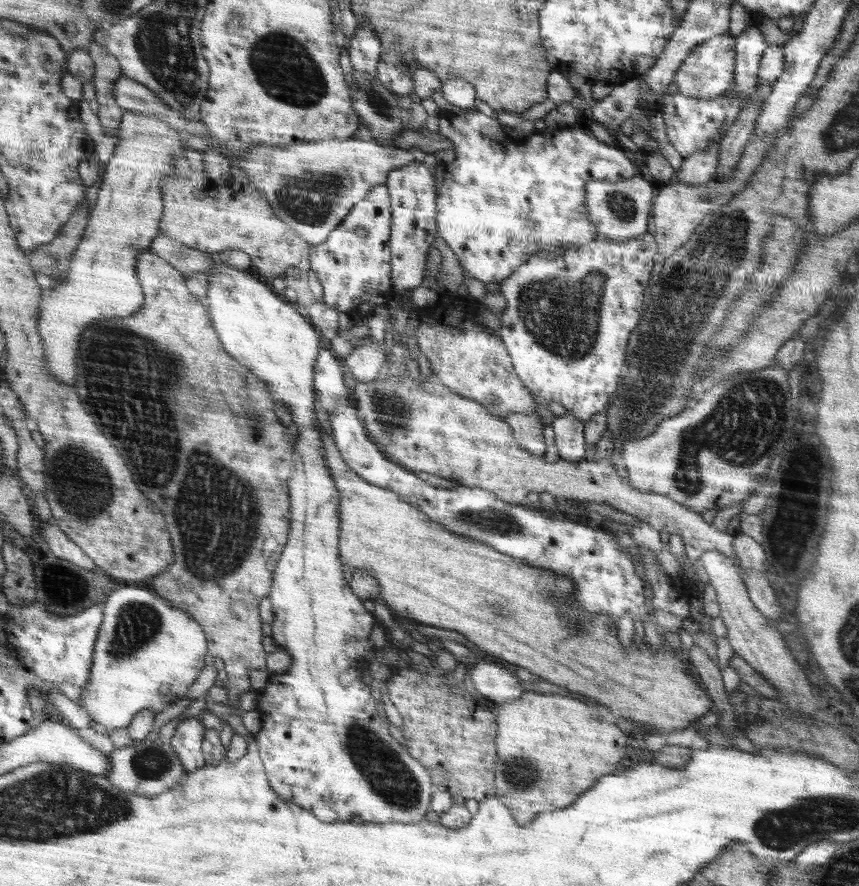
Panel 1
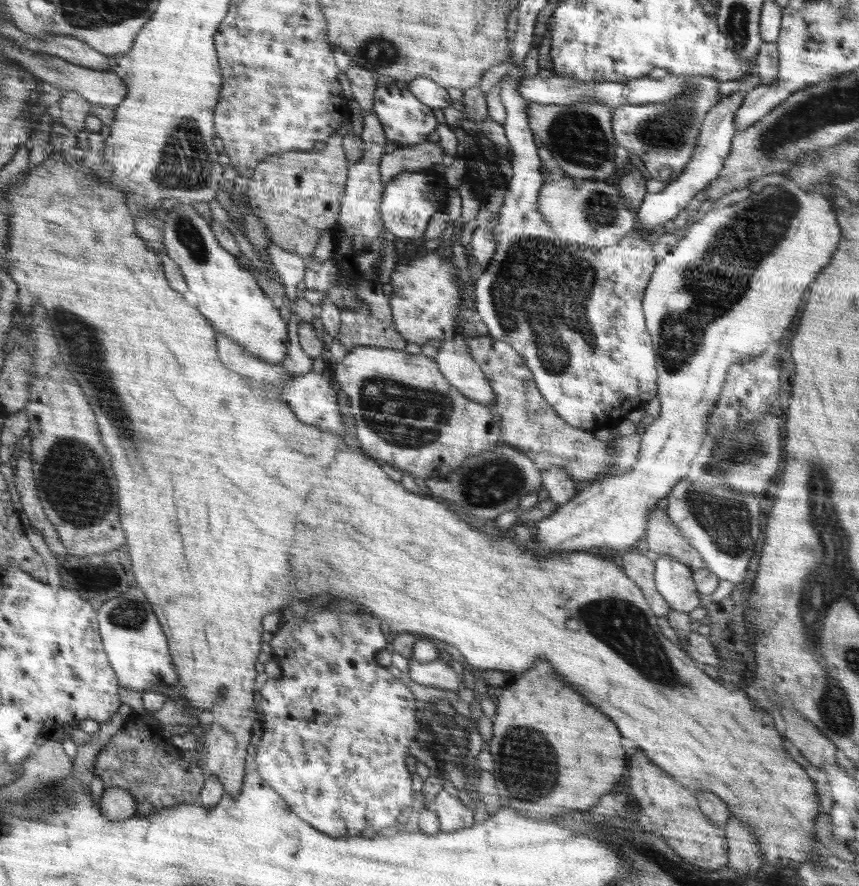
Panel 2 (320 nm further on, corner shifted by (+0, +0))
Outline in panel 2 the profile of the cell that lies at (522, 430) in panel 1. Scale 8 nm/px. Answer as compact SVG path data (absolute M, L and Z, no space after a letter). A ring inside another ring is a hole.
M456 334L442 341L434 359L452 386L469 399L491 406L494 393L479 364L472 358L464 337Z

